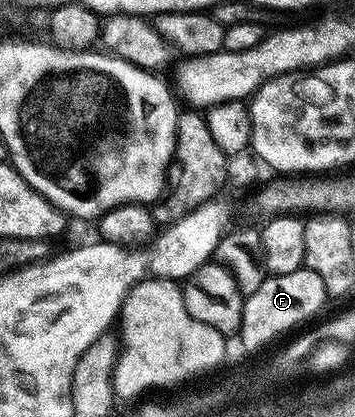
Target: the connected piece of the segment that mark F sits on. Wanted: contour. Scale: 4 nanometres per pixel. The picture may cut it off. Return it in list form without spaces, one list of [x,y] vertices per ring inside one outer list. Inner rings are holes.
[[[300,269],[284,275],[268,275],[257,293],[244,298],[243,320],[239,325],[237,339],[243,342],[245,350],[255,351],[302,323],[310,324],[310,319],[322,309],[323,302],[328,302],[328,299],[325,285],[321,277],[317,277],[317,273]]]

